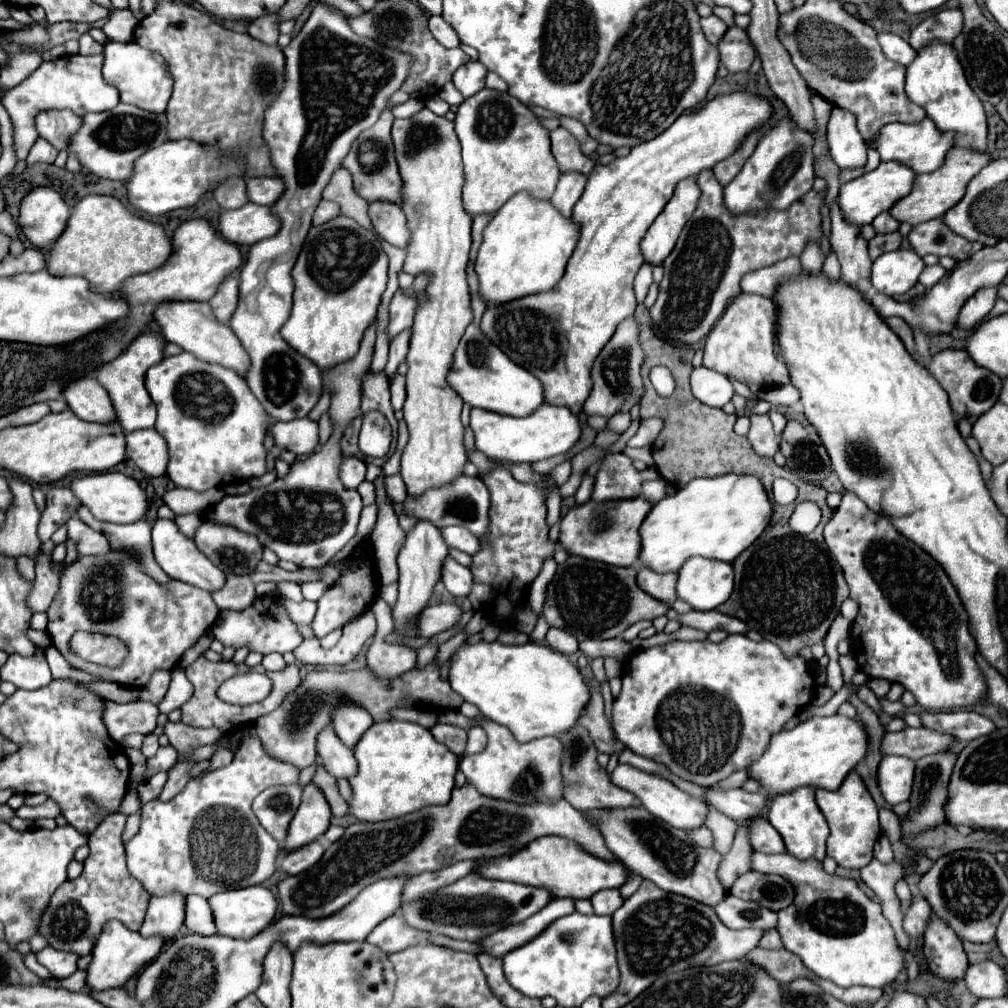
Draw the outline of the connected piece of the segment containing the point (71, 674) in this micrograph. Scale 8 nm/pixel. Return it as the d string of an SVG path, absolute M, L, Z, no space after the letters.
M54 646L46 648L46 660L50 664L52 670L52 678L60 680L60 678L74 678L74 680L100 680L94 676L86 676L84 672L78 672L74 668L70 668L70 664L66 664L66 660L62 660L62 654L54 652Z

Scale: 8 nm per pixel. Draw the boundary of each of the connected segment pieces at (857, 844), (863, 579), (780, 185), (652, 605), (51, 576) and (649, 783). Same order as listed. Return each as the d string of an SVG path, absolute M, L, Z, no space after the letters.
M852 770L842 786L834 792L830 790L816 790L816 804L826 816L826 822L830 826L828 836L828 856L834 858L844 868L862 868L872 860L872 848L876 840L880 838L880 826L878 826L878 808L862 784L862 778Z
M850 492L842 496L834 518L826 524L824 540L828 544L828 552L844 570L850 586L850 598L860 606L850 628L850 654L858 662L860 670L868 678L886 678L890 682L904 684L904 688L910 690L916 702L926 710L950 710L956 706L962 708L976 704L986 694L986 682L974 660L976 640L968 632L966 608L944 568L906 536L902 556L902 534L892 526L890 518L880 512L872 512L856 494Z
M790 118L782 120L776 128L772 128L768 134L760 138L754 154L746 160L744 168L736 174L736 178L728 186L724 186L726 210L730 210L730 214L746 214L752 210L766 210L766 208L774 208L774 210L790 208L792 202L800 200L806 192L812 190L814 158L812 158L810 148L812 148L812 136L808 132L802 132L796 124L792 124Z
M570 556L564 564L558 564L558 570L546 588L544 602L548 624L570 632L578 640L620 638L634 622L654 620L668 610L670 604L652 598L636 584L636 568L610 566L580 556Z
M40 552L36 556L36 578L34 588L30 592L28 604L34 612L46 612L54 600L54 596L60 590L60 576L62 570L52 570L52 558Z
M618 764L612 772L612 782L628 792L632 792L640 806L644 806L650 814L658 816L660 820L668 822L670 826L674 828L682 828L682 830L688 830L688 828L698 828L704 824L704 818L708 814L708 808L702 800L698 798L692 798L690 794L686 794L684 790L676 788L670 780L662 778L662 776L656 776L656 774L650 774L650 772L642 772L634 766L628 766L628 764Z

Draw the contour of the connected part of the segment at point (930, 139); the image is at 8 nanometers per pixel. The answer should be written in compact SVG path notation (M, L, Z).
M924 118L918 124L886 124L880 132L878 132L878 140L874 140L874 144L870 144L870 148L880 152L880 158L884 162L888 160L898 160L908 164L916 174L922 172L934 172L938 170L944 160L948 150L954 146L954 132L940 132L934 122L930 118Z

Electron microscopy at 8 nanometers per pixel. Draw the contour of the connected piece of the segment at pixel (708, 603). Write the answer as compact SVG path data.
M690 558L678 572L678 598L694 610L716 610L734 588L734 570L730 562L710 558Z

